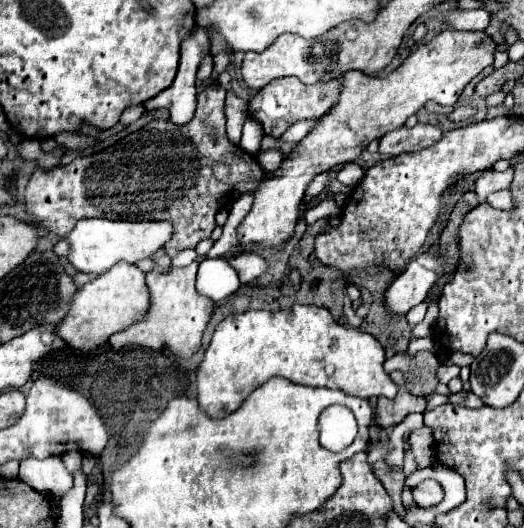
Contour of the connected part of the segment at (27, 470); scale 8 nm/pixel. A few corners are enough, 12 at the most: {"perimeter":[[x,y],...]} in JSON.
{"perimeter":[[59,456],[21,460],[19,478],[33,490],[63,498],[73,474]]}

